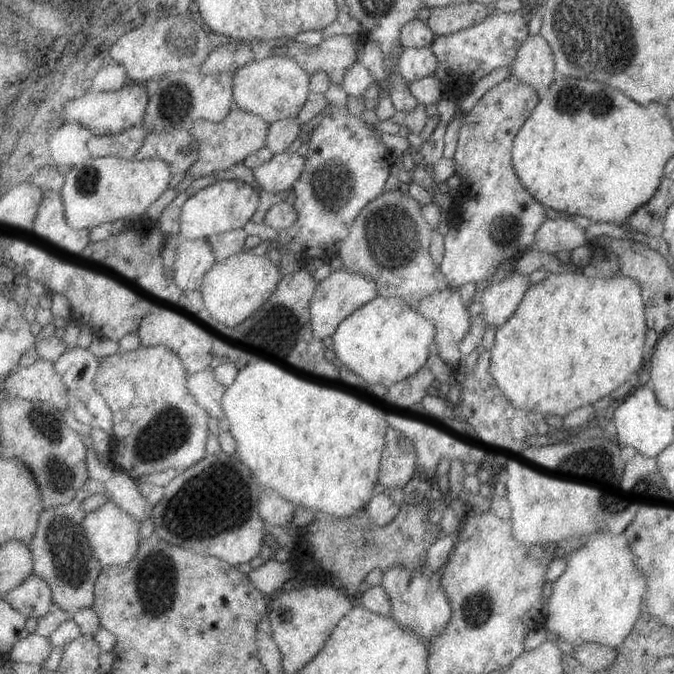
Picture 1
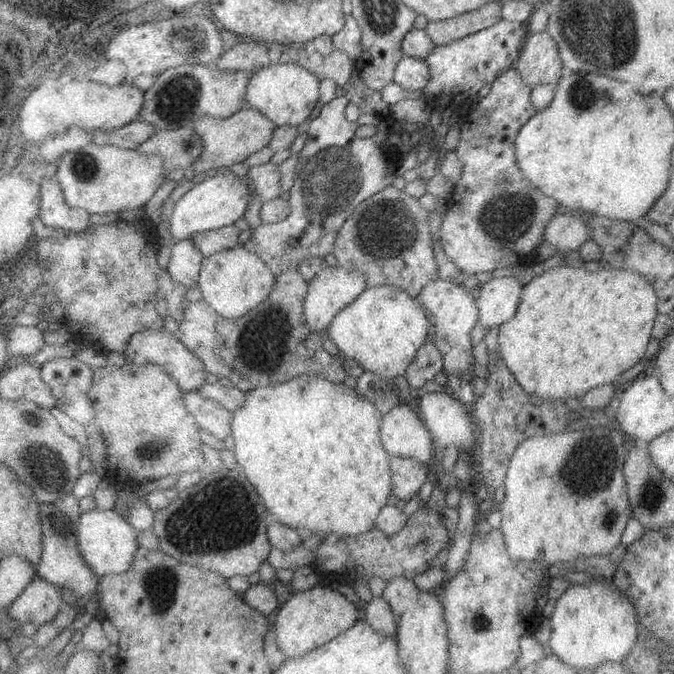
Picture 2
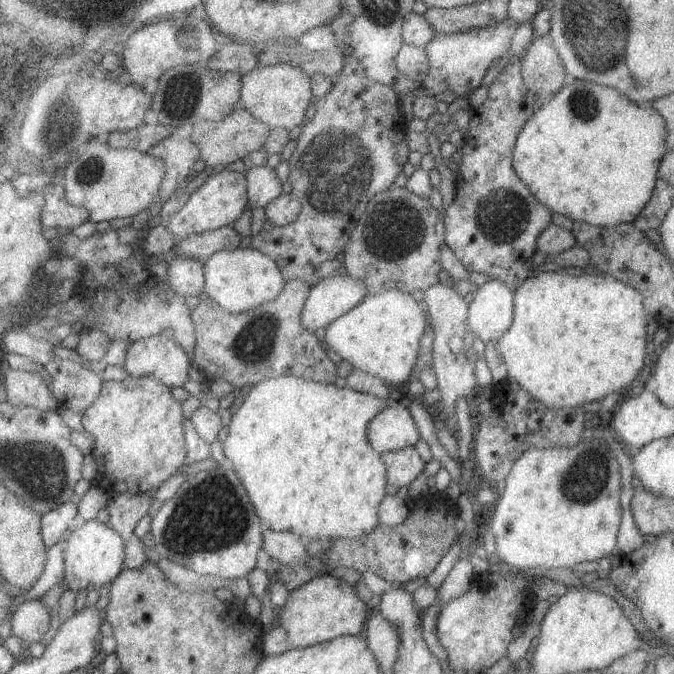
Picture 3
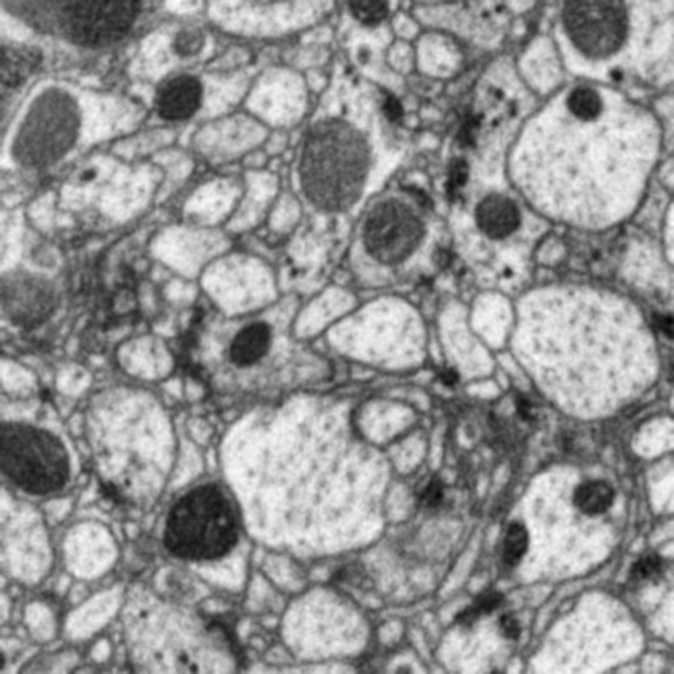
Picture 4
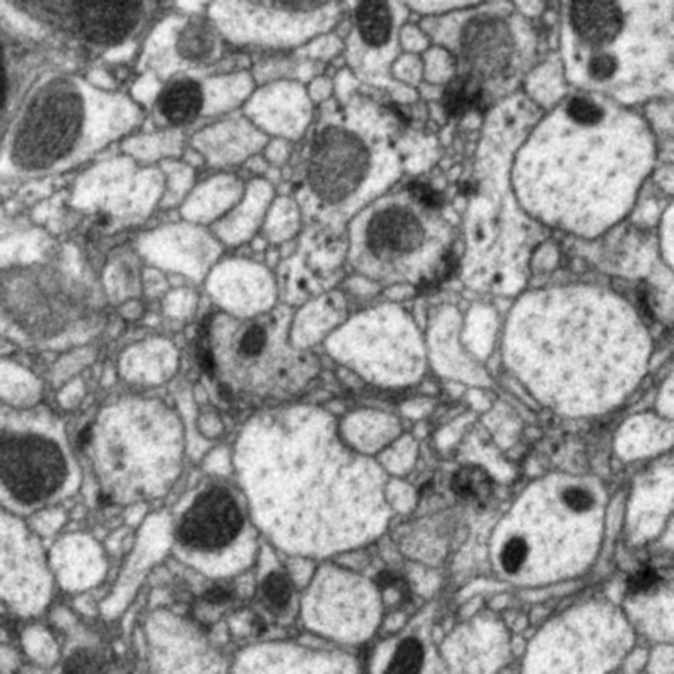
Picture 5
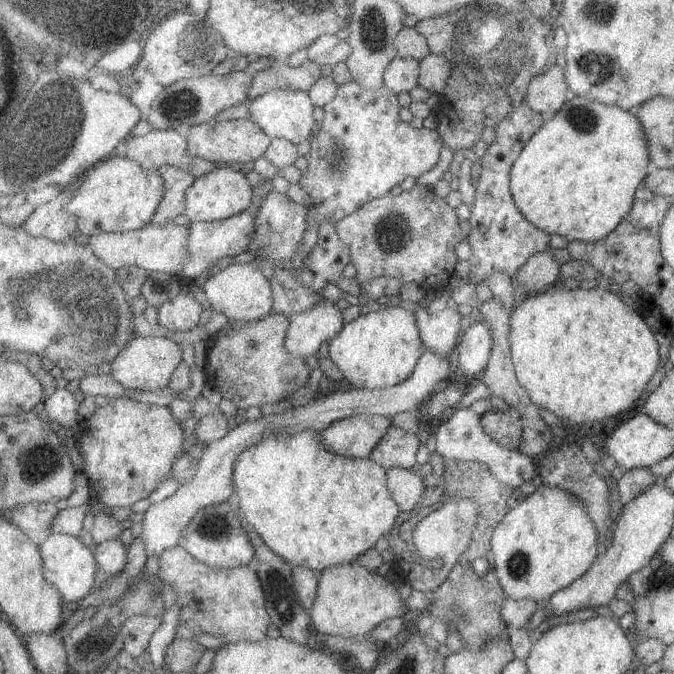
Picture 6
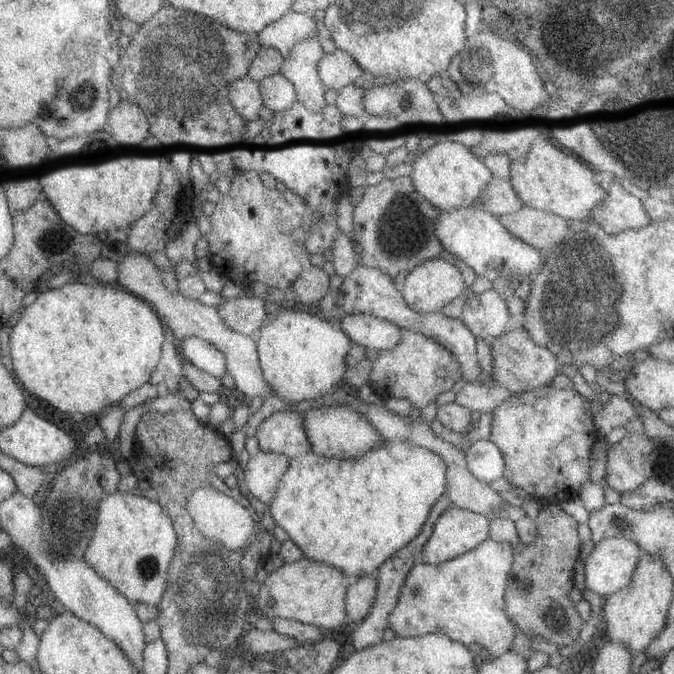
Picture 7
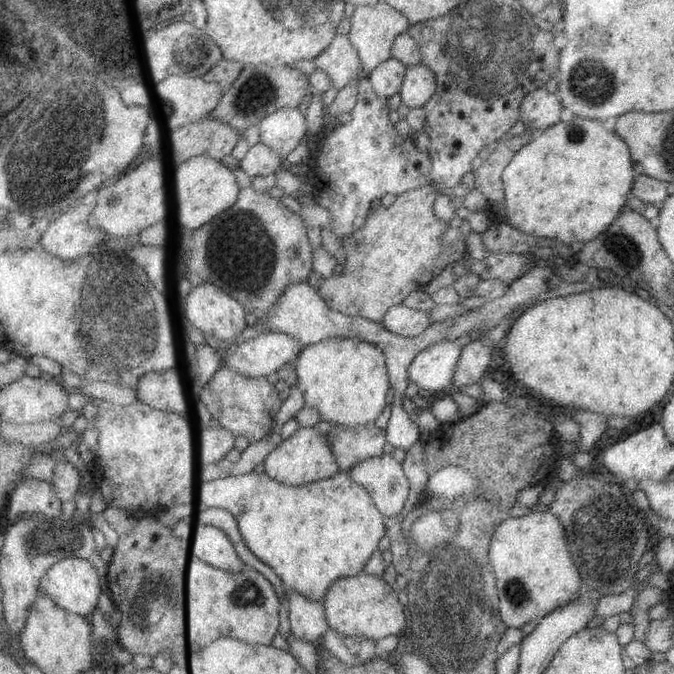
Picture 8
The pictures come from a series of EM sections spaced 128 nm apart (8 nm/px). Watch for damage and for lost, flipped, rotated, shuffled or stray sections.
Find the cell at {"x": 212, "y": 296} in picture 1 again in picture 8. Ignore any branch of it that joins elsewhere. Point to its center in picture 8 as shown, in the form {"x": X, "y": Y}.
{"x": 214, "y": 313}

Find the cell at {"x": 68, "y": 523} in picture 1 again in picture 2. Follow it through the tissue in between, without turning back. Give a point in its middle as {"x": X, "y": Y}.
{"x": 63, "y": 565}

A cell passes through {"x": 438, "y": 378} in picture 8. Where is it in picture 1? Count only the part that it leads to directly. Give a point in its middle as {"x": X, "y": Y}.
{"x": 499, "y": 301}

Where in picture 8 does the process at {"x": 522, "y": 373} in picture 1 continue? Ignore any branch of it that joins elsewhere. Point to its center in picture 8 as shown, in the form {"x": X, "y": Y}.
{"x": 607, "y": 351}

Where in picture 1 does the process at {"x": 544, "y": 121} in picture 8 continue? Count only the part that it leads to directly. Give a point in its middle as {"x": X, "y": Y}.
{"x": 534, "y": 64}

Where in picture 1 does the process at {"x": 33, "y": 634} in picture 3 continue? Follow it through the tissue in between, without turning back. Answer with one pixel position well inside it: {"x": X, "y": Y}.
{"x": 35, "y": 599}

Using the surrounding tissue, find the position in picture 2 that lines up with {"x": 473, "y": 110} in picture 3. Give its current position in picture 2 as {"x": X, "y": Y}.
{"x": 470, "y": 118}

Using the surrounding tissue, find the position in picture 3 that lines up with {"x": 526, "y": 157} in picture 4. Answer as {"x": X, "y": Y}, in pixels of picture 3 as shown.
{"x": 528, "y": 160}

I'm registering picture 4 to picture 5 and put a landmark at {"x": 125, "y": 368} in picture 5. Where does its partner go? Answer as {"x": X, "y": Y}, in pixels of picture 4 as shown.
{"x": 119, "y": 366}

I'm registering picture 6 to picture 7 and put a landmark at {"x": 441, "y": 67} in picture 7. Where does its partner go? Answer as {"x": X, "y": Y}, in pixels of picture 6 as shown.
{"x": 235, "y": 50}

